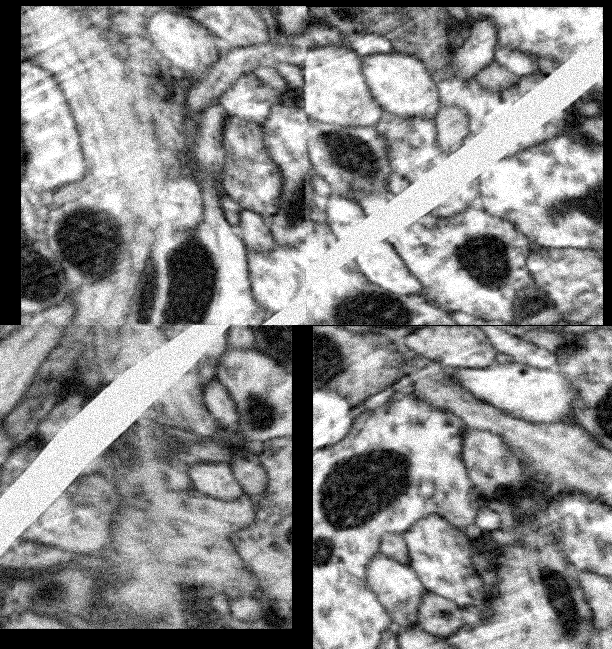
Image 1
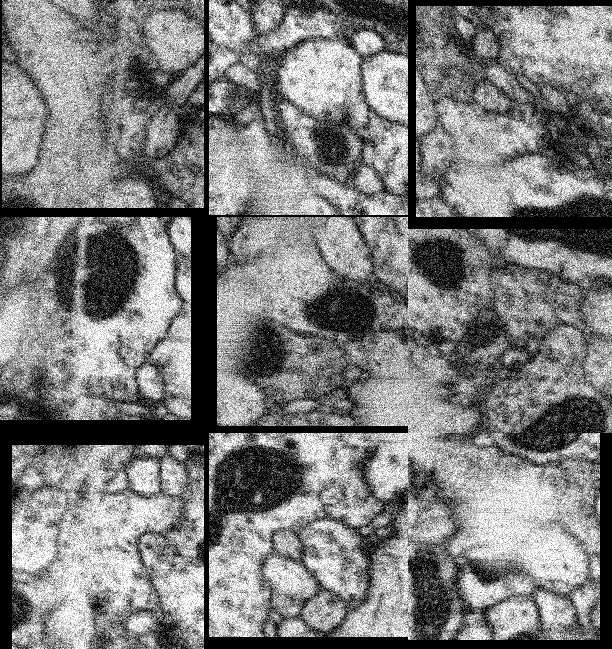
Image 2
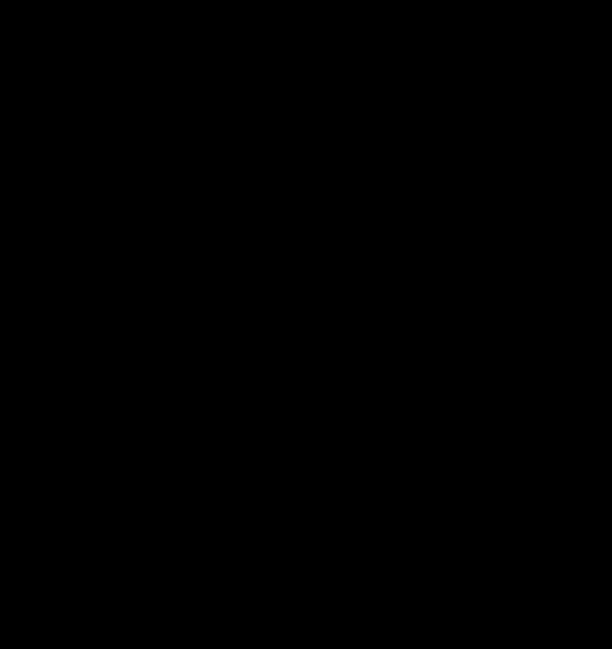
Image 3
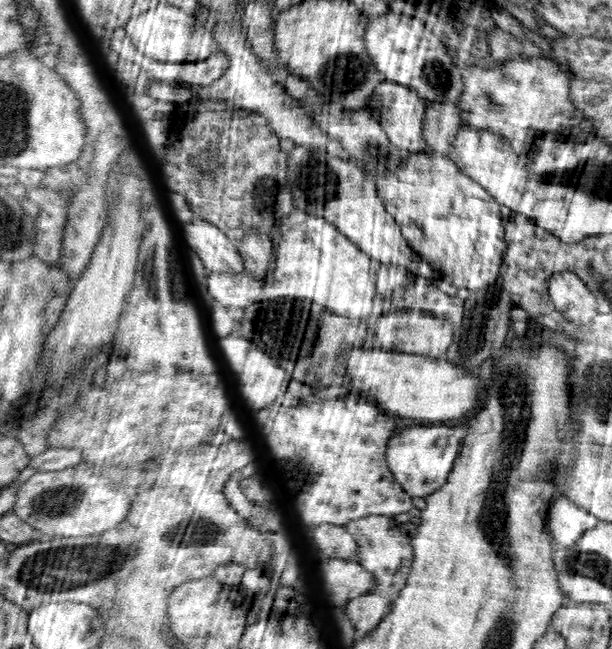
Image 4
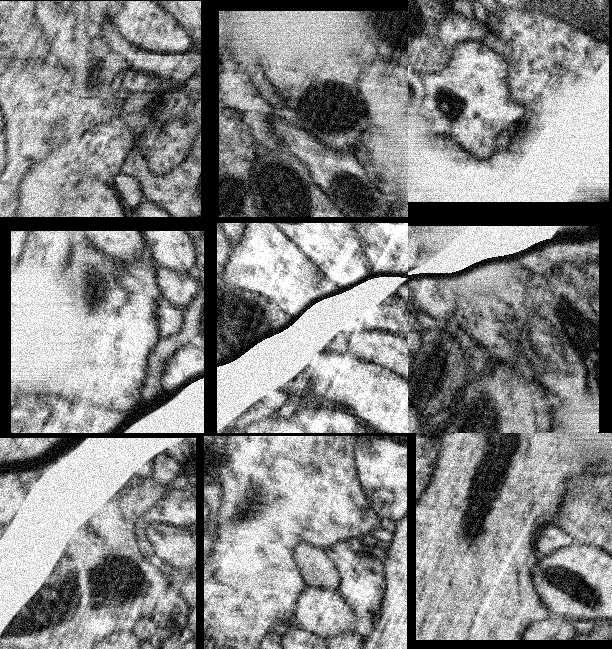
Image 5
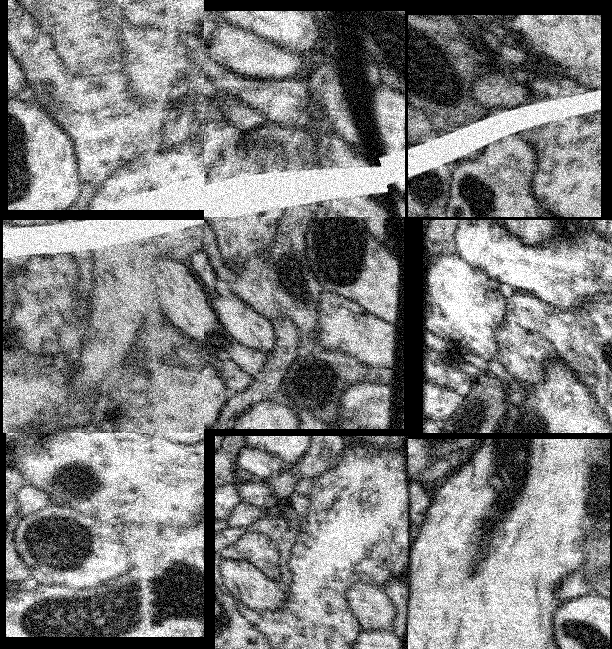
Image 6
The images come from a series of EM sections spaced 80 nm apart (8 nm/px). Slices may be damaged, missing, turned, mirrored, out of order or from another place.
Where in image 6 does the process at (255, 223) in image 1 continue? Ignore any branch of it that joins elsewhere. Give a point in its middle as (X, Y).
(246, 326)

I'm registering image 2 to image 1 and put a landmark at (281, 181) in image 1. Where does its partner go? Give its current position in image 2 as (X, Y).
(240, 190)

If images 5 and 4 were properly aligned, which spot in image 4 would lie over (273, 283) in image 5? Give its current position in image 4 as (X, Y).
(320, 281)

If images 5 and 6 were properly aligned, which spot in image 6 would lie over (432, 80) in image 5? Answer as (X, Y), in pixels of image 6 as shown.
(461, 167)

